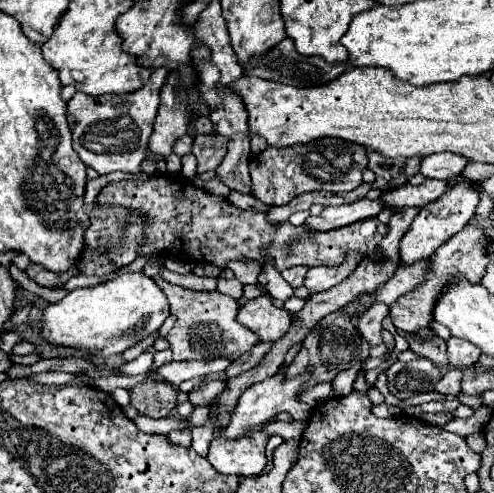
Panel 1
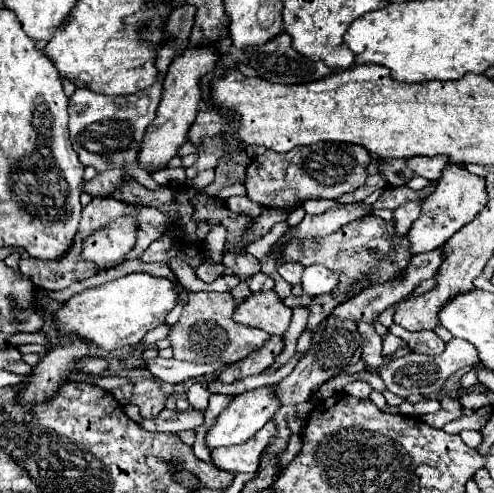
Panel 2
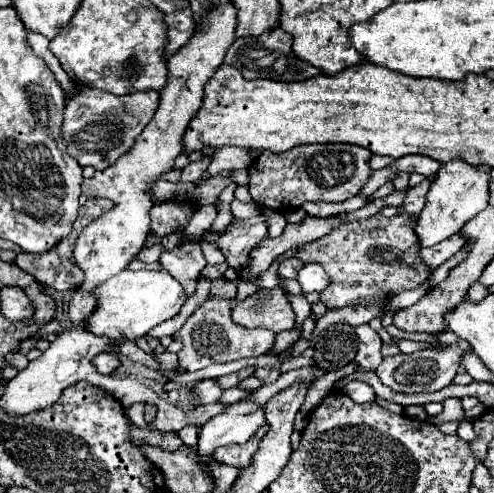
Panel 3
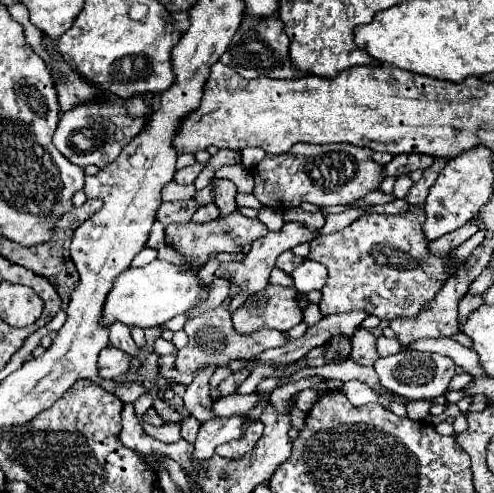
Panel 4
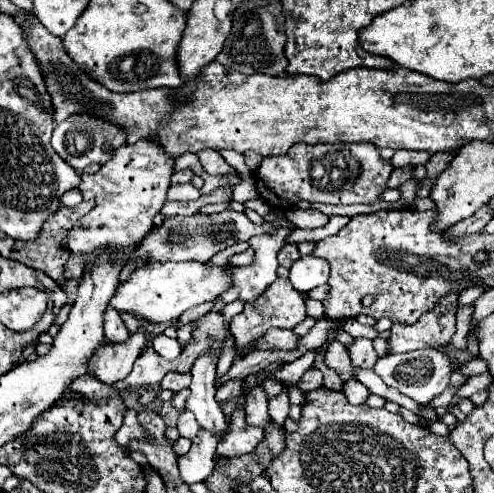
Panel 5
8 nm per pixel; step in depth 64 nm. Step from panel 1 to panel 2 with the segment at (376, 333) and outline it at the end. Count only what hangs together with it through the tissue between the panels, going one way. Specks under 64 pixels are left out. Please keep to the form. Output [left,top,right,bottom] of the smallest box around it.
[358,322,384,370]

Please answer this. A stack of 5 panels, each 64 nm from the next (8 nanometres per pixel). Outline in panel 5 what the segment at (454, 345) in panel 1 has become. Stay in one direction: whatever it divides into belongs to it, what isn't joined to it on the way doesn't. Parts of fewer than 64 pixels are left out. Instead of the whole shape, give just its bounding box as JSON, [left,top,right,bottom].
[374,350,452,404]

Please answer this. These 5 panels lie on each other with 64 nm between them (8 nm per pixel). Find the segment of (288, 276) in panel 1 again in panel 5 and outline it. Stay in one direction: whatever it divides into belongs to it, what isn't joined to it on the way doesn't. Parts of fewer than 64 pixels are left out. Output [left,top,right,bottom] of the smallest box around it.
[278,244,300,268]

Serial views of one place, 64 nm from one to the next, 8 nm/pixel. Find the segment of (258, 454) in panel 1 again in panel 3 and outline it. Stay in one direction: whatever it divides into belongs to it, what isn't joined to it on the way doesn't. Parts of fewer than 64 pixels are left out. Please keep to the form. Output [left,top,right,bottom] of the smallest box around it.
[214,424,268,468]

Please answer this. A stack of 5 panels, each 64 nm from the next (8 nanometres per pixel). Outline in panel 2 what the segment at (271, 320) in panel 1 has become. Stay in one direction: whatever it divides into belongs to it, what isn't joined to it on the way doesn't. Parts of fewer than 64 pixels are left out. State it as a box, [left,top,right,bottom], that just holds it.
[234,290,292,334]

